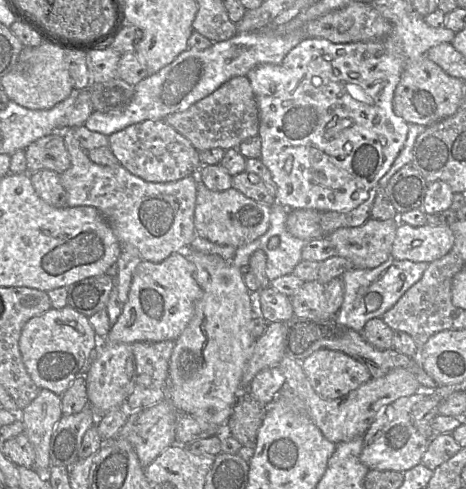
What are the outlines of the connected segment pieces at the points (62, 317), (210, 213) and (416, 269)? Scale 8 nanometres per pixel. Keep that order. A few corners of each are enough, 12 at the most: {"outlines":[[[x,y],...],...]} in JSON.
{"outlines":[[[51,307],[22,328],[33,382],[62,397],[101,340],[88,317]],[[198,179],[196,235],[236,248],[261,237],[271,206]],[[390,257],[341,275],[335,320],[361,333],[421,279],[427,262]]]}

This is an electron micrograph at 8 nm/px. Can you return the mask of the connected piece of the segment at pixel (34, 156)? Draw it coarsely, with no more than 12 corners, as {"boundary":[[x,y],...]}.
{"boundary":[[62,133],[41,137],[25,149],[27,173],[63,173],[70,156]]}

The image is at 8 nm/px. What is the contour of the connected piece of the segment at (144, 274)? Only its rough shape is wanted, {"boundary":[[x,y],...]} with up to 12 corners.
{"boundary":[[186,251],[142,260],[106,343],[176,340],[203,291]]}

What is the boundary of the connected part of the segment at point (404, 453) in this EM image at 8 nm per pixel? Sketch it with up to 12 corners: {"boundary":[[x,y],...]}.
{"boundary":[[421,390],[388,404],[363,435],[369,470],[403,473],[430,440],[413,426]]}

